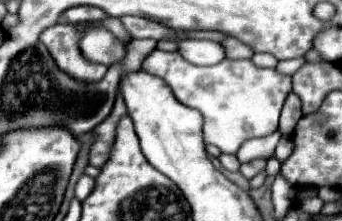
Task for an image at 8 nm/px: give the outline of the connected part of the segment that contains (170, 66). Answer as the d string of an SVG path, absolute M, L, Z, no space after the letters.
M154 49L142 61L142 69L162 77L180 103L202 113L206 145L216 145L221 153L226 154L236 154L248 139L274 133L278 129L280 109L292 91L292 77L280 75L276 69L260 69L250 59L224 59L212 67L198 67L186 63L178 53Z

